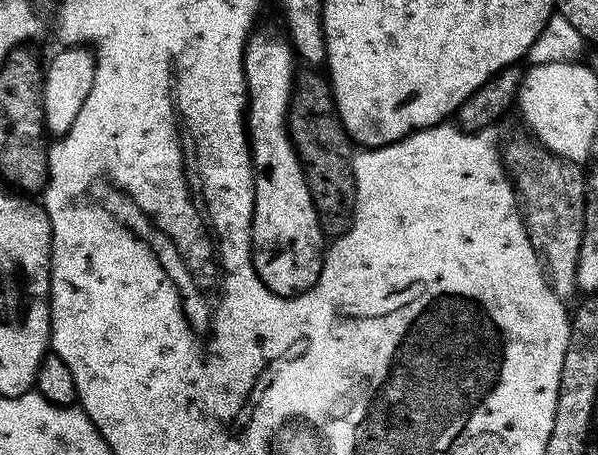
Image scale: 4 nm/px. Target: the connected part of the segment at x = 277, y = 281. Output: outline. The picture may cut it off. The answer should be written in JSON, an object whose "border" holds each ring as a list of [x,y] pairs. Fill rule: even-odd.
{"border":[[[255,31],[246,42],[244,119],[248,129],[250,154],[254,161],[254,217],[250,227],[250,257],[254,260],[256,274],[260,274],[268,290],[281,296],[301,296],[318,280],[324,255],[324,243],[322,244],[324,233],[318,221],[314,199],[308,190],[302,163],[290,140],[290,131],[286,128],[286,111],[290,109],[294,90],[296,57],[289,43],[279,36],[269,36],[266,32]]]}

